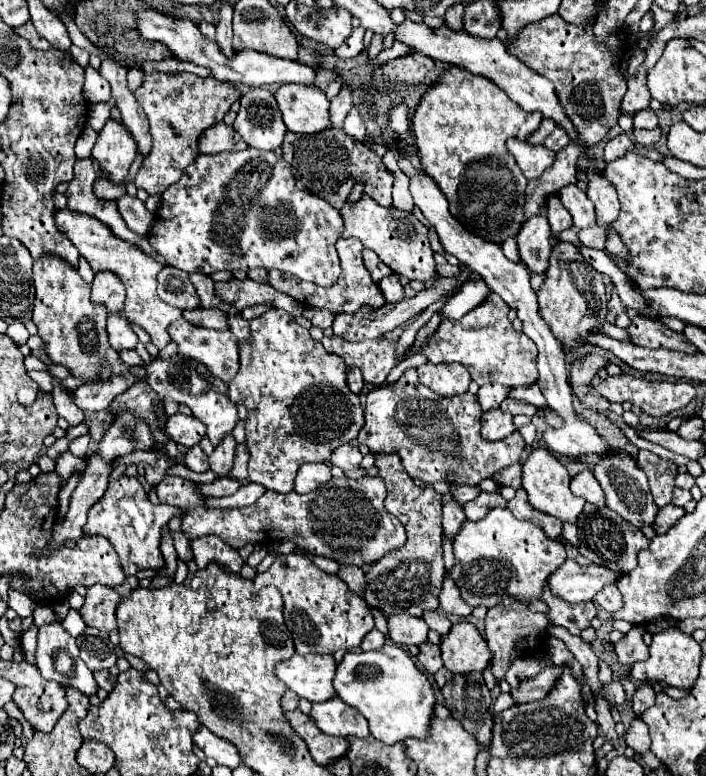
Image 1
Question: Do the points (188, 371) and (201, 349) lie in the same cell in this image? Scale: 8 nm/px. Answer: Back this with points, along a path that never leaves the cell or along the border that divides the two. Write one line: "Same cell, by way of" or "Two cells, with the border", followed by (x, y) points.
Two cells, with the border (177, 353), (179, 357), (202, 363), (216, 378), (219, 378), (227, 385)

